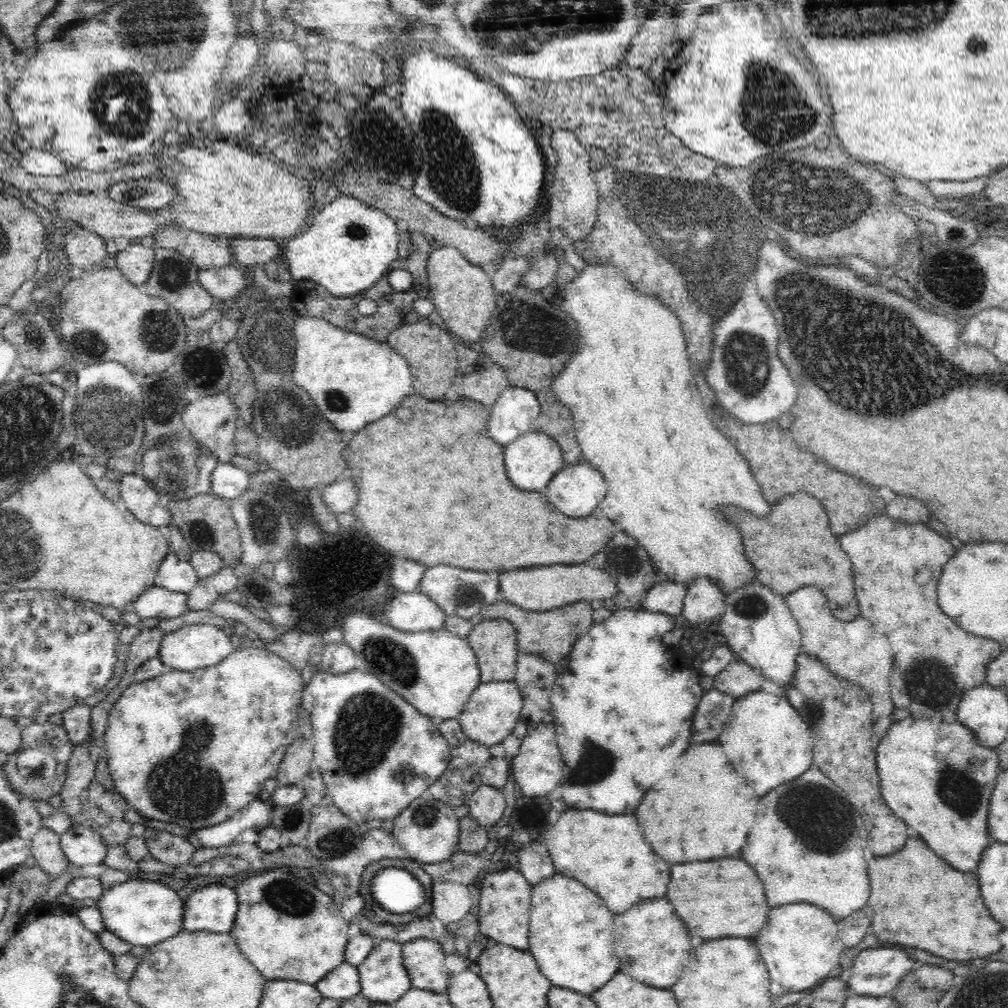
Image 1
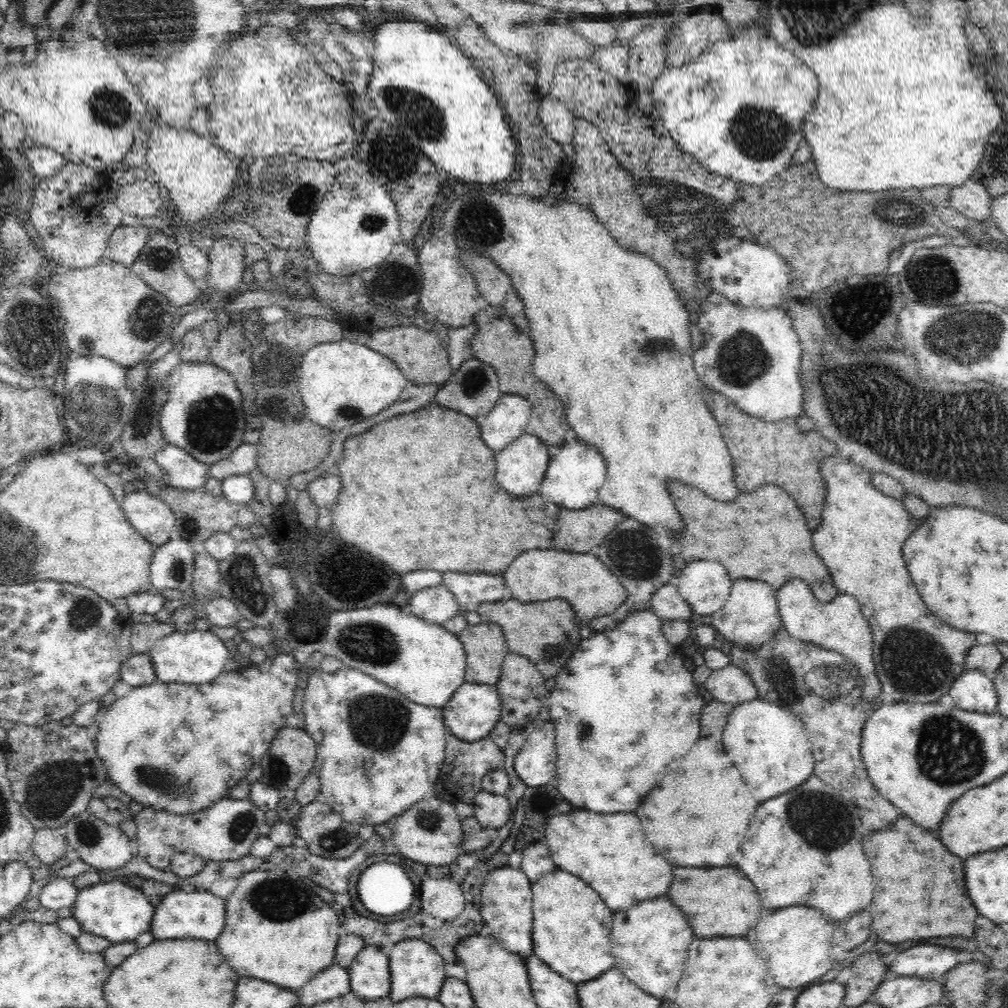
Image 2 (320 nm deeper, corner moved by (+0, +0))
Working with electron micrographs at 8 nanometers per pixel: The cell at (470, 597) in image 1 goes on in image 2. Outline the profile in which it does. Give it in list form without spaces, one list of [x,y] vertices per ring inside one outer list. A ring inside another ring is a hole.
[[[443,572],[442,582],[457,598],[459,612],[475,611],[483,602],[496,602],[508,595],[502,574],[476,574],[476,572]]]

